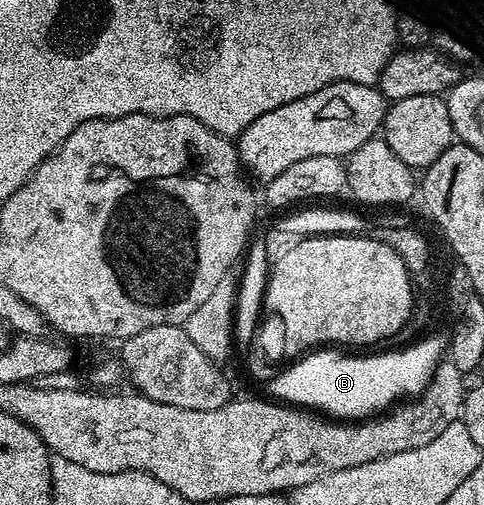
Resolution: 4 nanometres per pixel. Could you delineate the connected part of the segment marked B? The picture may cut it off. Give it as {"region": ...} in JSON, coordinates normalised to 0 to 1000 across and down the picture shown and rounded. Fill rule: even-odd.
{"region":[[[928,659],[878,663],[798,701],[700,705],[700,695],[661,689],[614,711],[556,754],[572,794],[655,812],[705,832],[758,830],[804,810],[822,794],[853,788],[895,750],[899,733],[928,691]]]}

